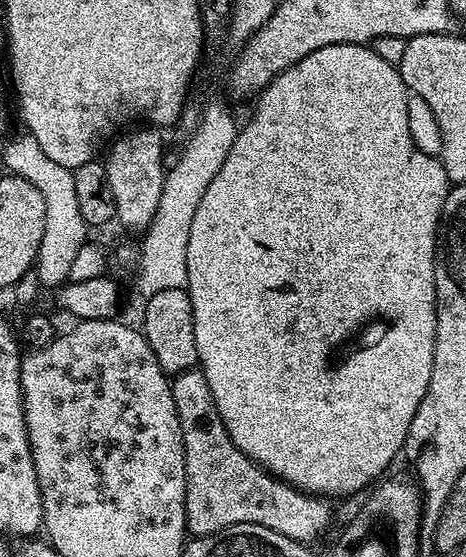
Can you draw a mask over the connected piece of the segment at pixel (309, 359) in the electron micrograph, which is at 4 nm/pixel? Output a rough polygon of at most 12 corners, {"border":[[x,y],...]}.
{"border":[[322,46],[190,221],[226,434],[345,498],[430,386],[450,191]]}

